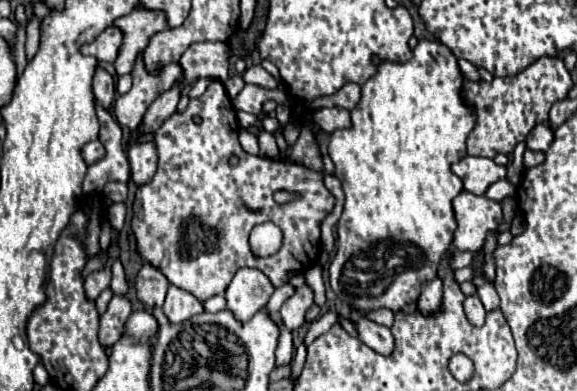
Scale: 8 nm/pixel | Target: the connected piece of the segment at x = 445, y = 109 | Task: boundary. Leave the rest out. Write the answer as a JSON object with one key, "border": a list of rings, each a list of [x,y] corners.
{"border":[[[420,40],[420,44],[414,48],[414,58],[410,64],[390,64],[390,62],[382,62],[378,68],[378,74],[372,76],[364,86],[362,86],[362,100],[358,102],[358,106],[350,112],[352,116],[352,128],[346,130],[336,130],[330,136],[330,144],[328,144],[328,154],[334,162],[334,174],[336,178],[340,178],[344,194],[346,194],[346,202],[344,202],[344,212],[342,218],[338,220],[338,240],[336,240],[336,256],[330,264],[330,286],[334,290],[334,294],[352,310],[358,312],[370,312],[370,310],[378,310],[378,308],[388,308],[394,314],[404,310],[406,314],[416,312],[418,306],[418,298],[422,292],[422,286],[430,280],[434,280],[438,276],[438,266],[444,260],[444,256],[448,254],[452,240],[454,240],[454,230],[456,230],[456,220],[454,220],[454,212],[452,212],[452,198],[458,196],[462,192],[462,180],[450,170],[450,166],[458,160],[462,160],[466,156],[466,138],[470,134],[470,130],[476,124],[474,112],[472,108],[468,108],[462,98],[460,98],[460,88],[462,88],[462,72],[458,68],[456,56],[450,52],[450,48],[442,46],[440,42],[430,42],[430,40]]]}

